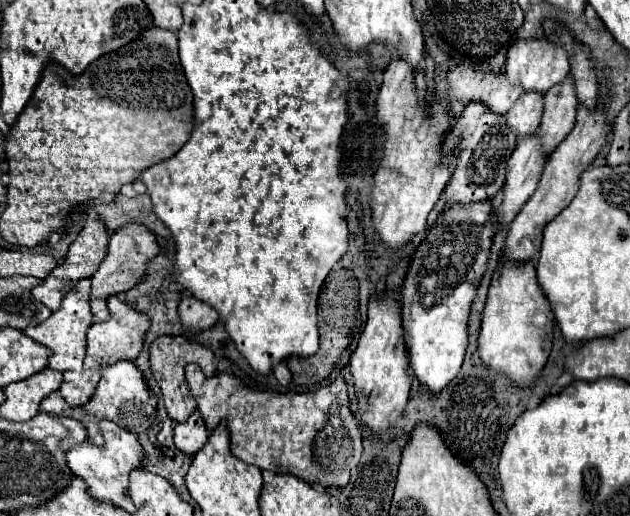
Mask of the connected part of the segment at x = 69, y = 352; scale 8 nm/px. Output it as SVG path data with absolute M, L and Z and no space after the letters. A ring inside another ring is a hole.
M83 279L75 285L75 289L71 293L67 293L67 297L61 303L61 309L55 311L43 325L23 329L27 333L27 337L31 337L33 341L37 341L45 347L51 347L51 351L55 351L51 357L51 365L49 365L51 369L79 371L83 367L83 359L85 359L85 351L87 351L87 329L93 323L89 295L91 295L91 281Z

